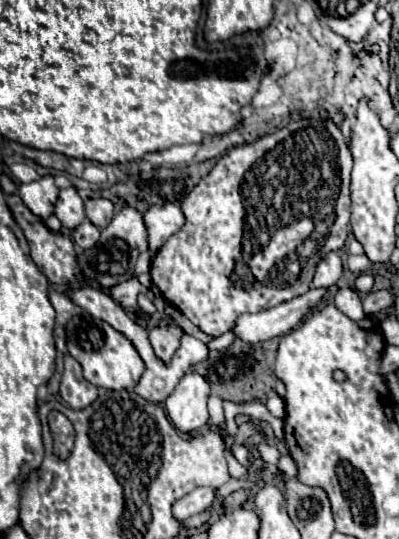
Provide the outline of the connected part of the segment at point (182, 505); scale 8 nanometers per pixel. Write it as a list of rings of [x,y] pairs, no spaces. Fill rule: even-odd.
[[[197,488],[193,492],[189,492],[187,496],[179,498],[173,504],[173,516],[179,522],[185,522],[187,518],[201,514],[203,510],[211,508],[211,504],[215,502],[215,490],[213,488]]]

